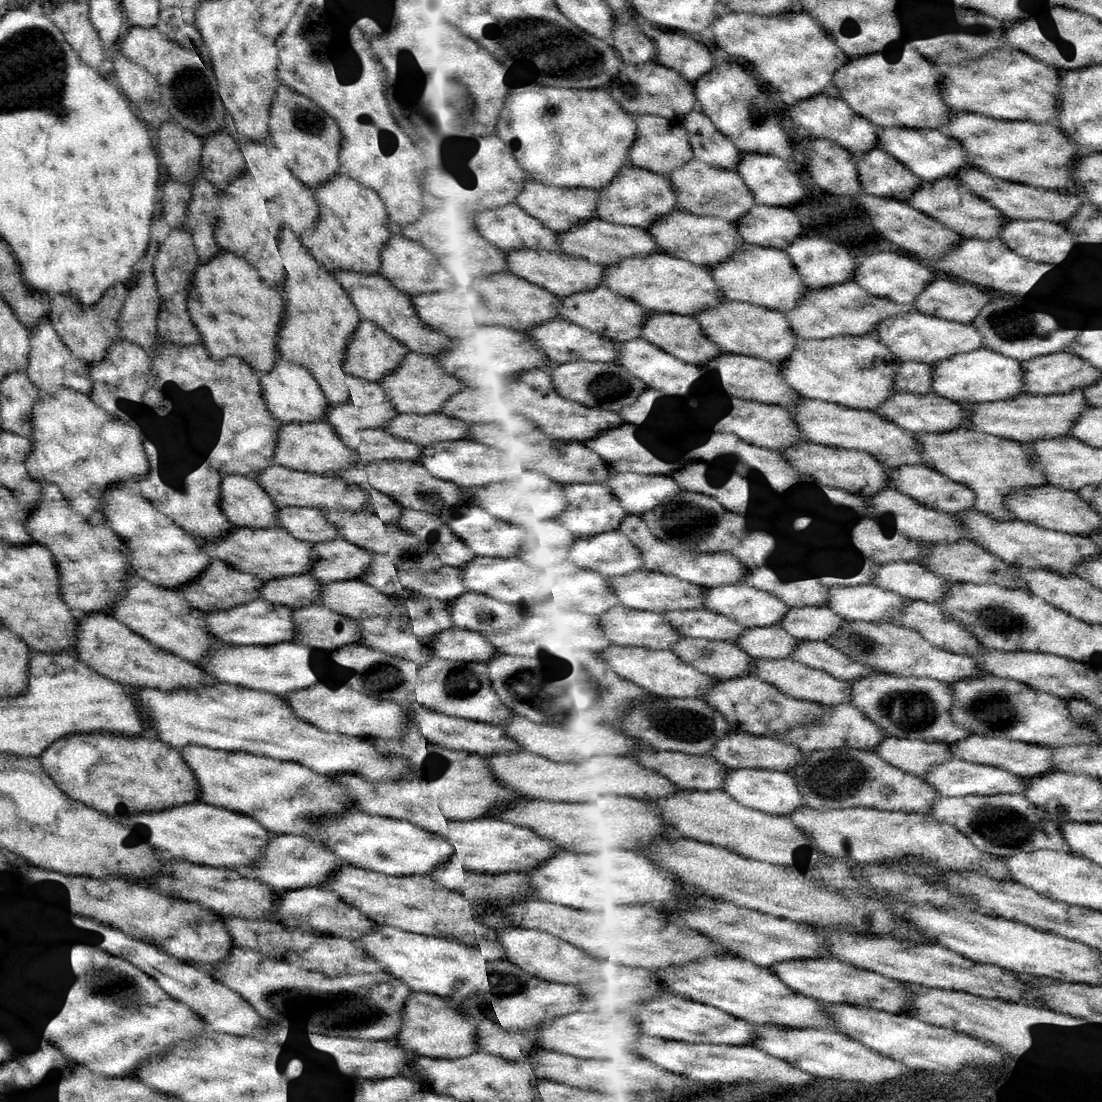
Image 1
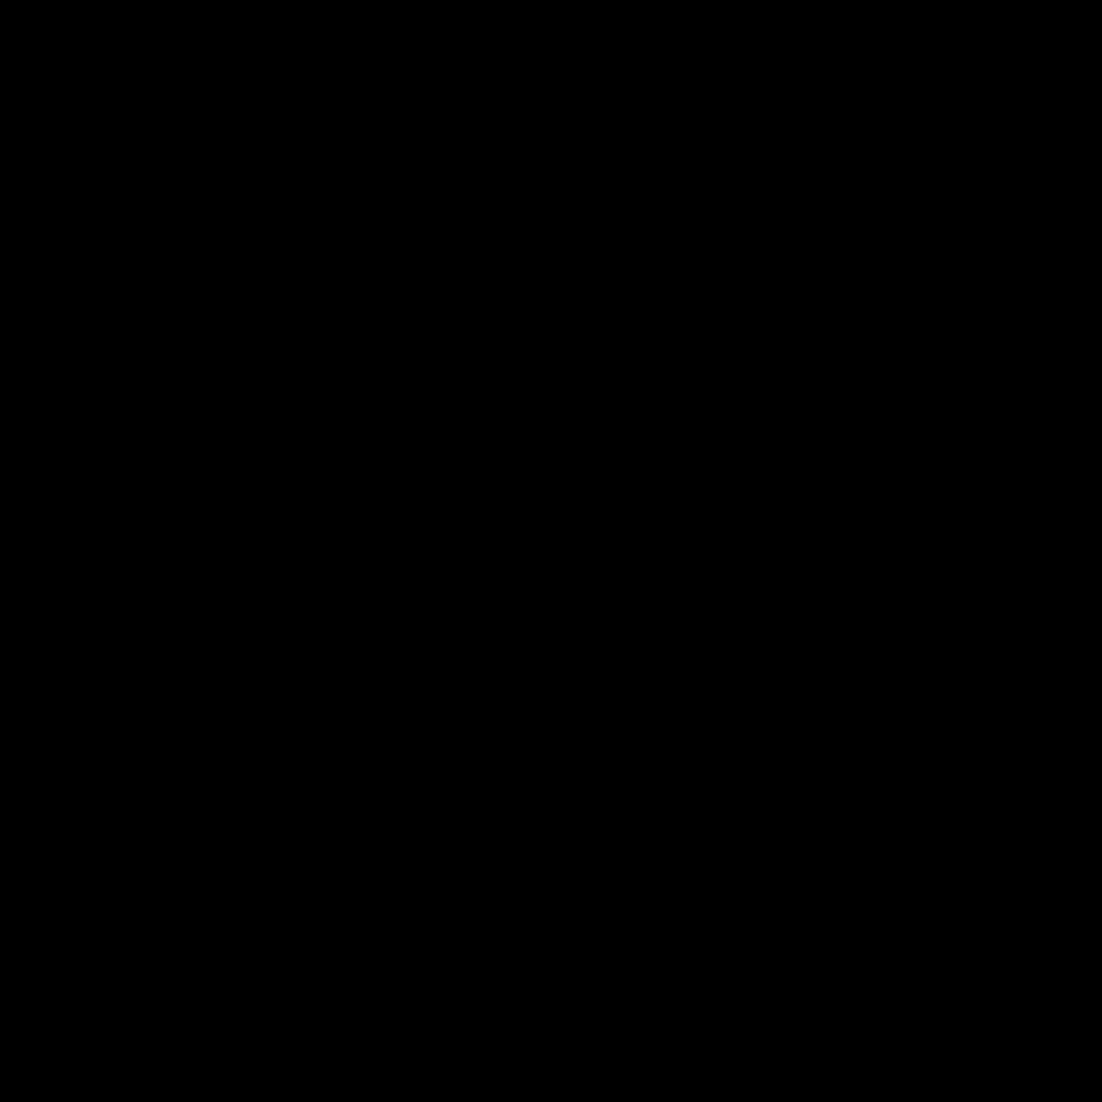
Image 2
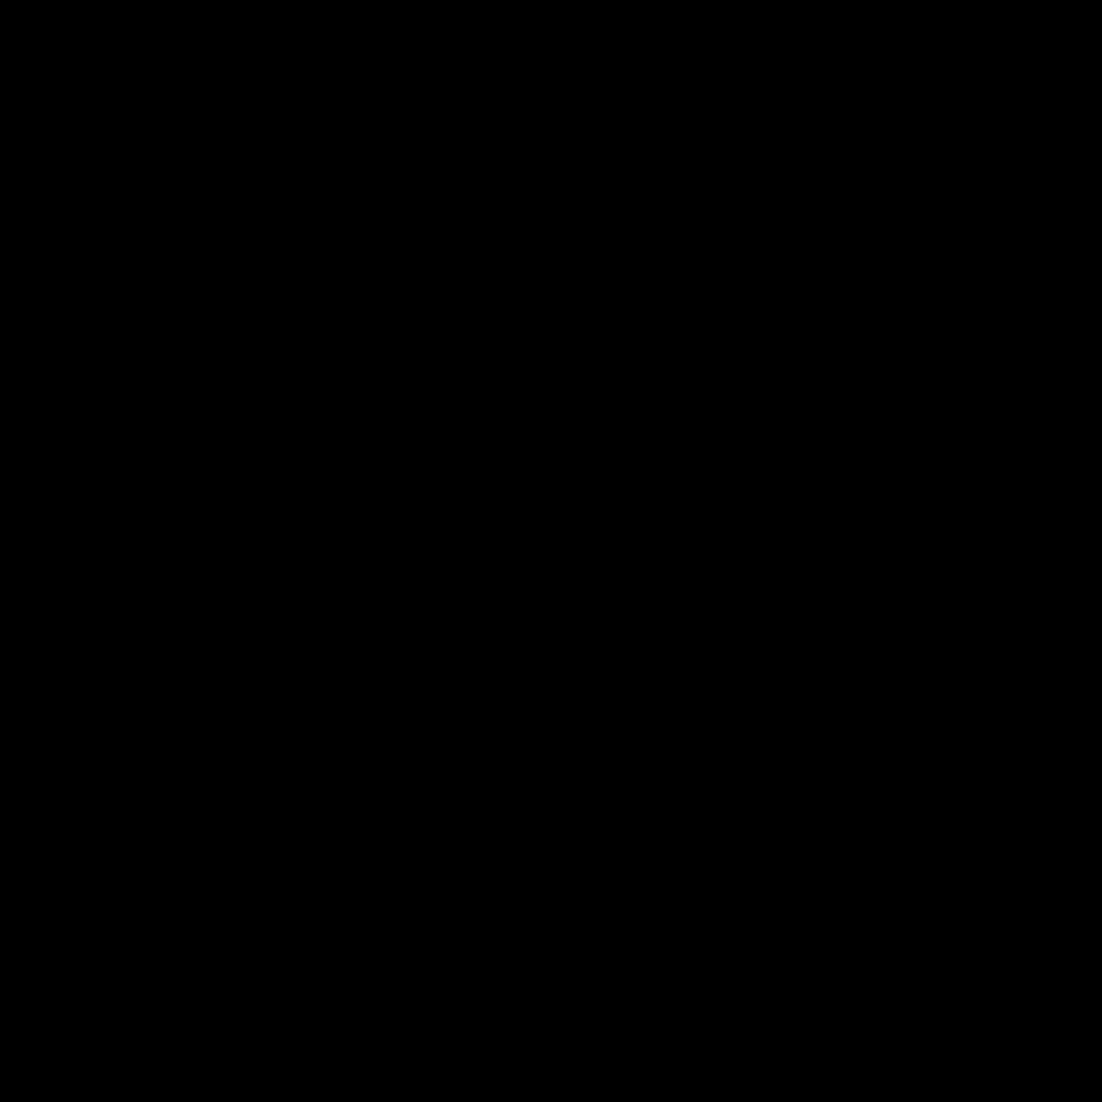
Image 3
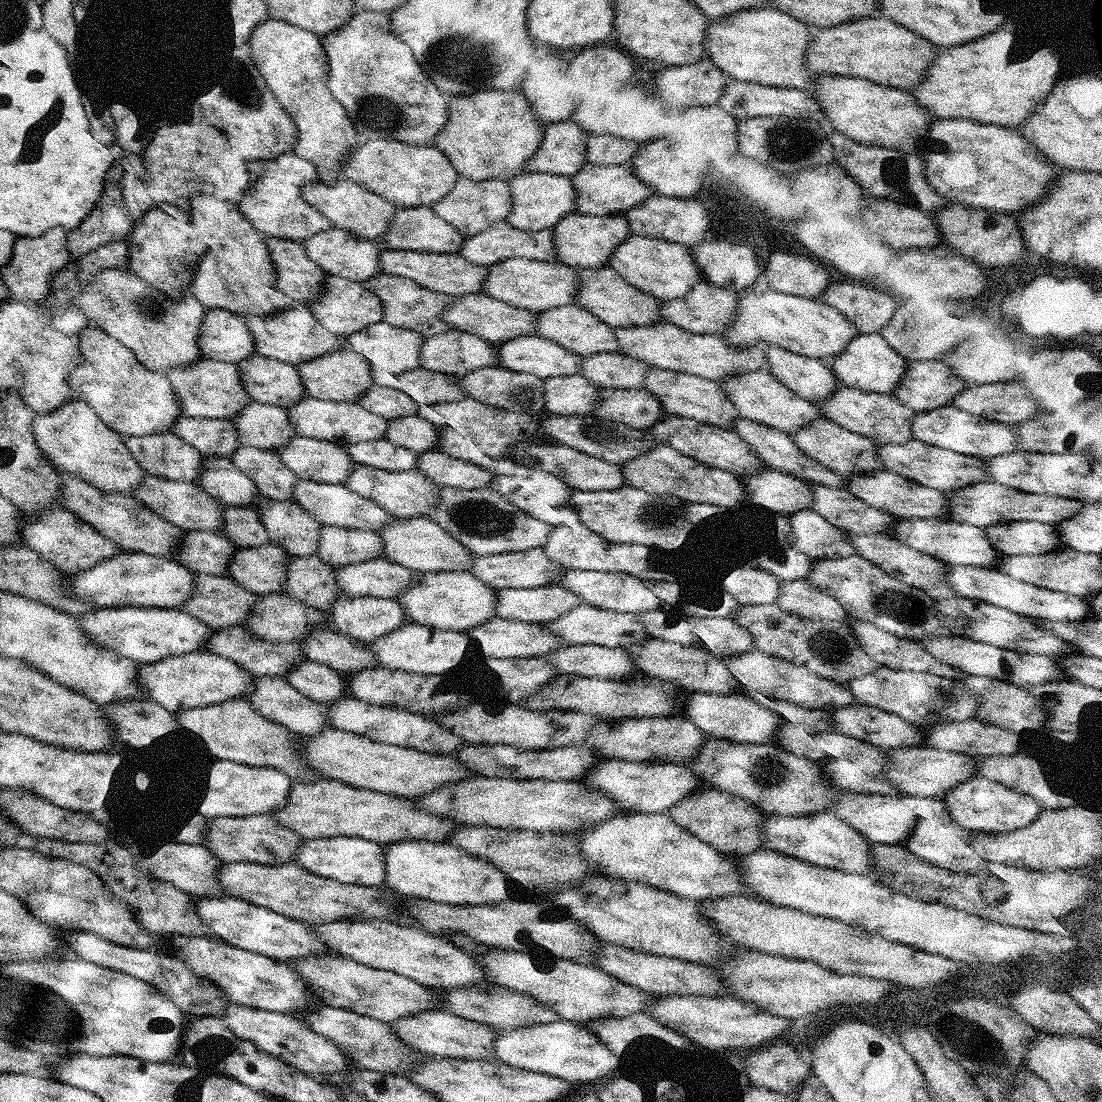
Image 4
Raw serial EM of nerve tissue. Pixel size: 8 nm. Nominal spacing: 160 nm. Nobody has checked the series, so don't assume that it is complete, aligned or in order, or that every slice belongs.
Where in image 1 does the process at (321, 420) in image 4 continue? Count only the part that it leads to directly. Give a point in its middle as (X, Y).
(422, 429)

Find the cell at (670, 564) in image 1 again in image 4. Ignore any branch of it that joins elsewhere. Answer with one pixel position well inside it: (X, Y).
(583, 547)

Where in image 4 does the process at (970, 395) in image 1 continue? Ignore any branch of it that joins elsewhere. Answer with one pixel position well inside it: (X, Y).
(869, 364)

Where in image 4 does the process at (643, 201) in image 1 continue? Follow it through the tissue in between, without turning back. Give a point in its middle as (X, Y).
(541, 201)

